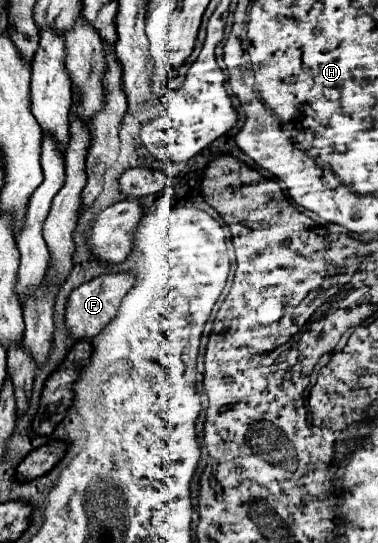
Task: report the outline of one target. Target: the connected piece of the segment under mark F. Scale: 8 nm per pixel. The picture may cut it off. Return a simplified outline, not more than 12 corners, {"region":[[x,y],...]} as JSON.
{"region":[[130,274],[78,286],[66,304],[72,340],[100,334],[116,316]]}

